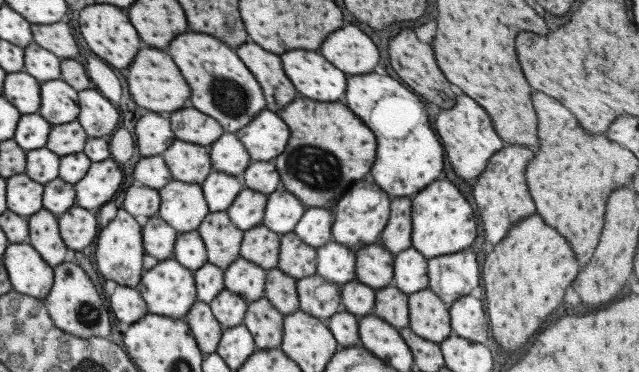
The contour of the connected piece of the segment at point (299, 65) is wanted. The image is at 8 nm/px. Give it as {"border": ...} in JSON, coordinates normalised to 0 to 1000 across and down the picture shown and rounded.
{"border":[[[448,137],[444,148],[438,148],[438,159],[441,159],[448,207],[463,234],[463,245],[473,250],[476,261],[485,261],[495,272],[526,272],[529,261],[538,255],[541,202],[529,191],[526,180],[520,180],[504,148],[488,142],[488,137]]]}

